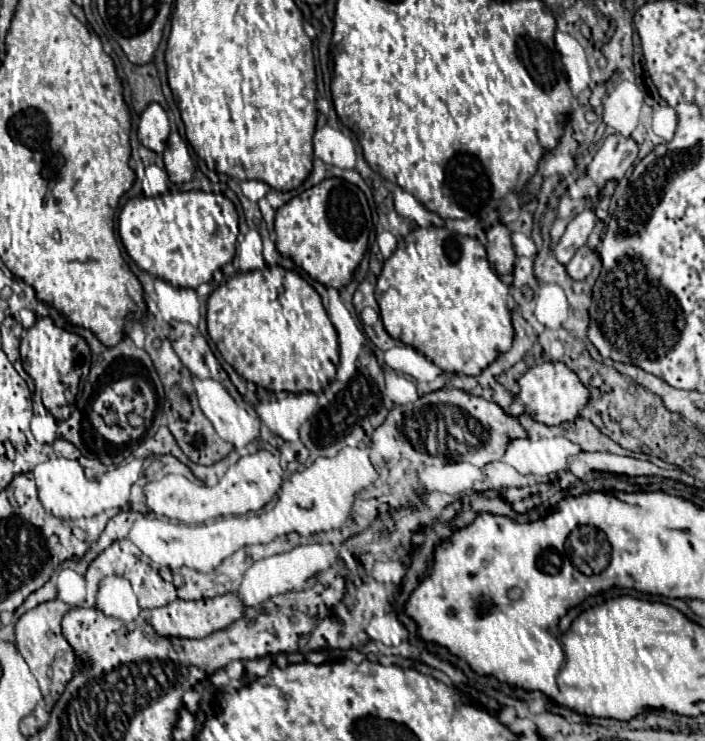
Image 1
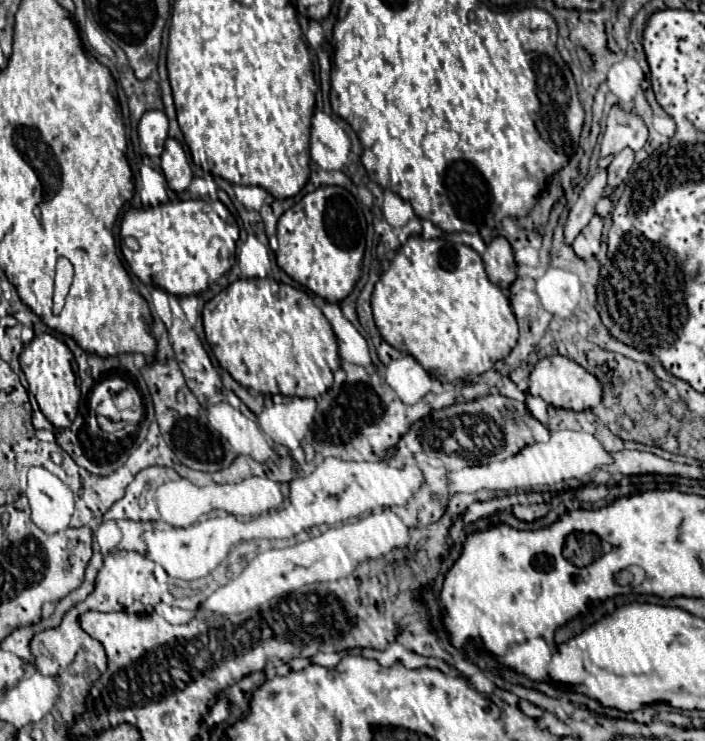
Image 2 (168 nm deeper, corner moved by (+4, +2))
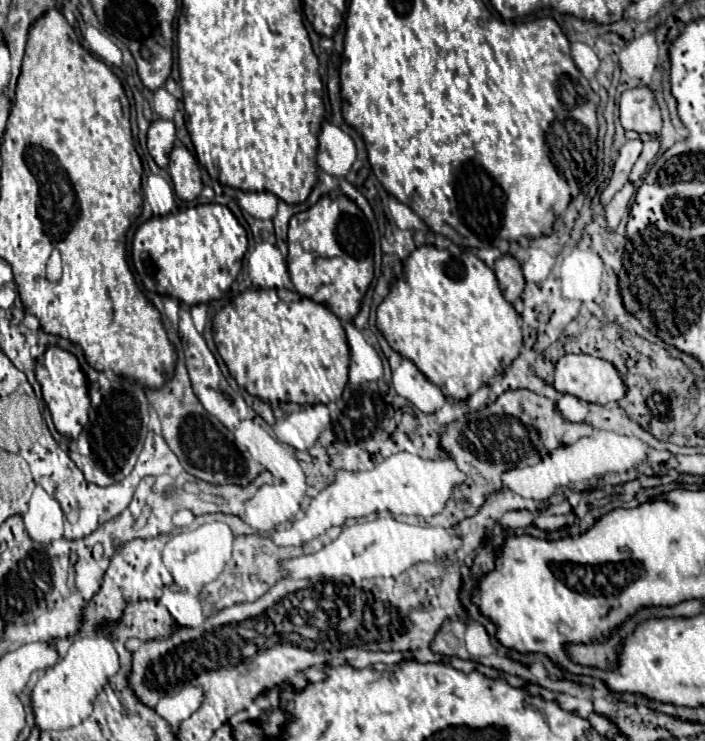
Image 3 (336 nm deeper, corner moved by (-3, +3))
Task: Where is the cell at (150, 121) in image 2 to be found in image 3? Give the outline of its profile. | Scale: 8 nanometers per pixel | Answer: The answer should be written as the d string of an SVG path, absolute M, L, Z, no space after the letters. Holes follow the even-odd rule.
M154 120L148 128L148 152L160 168L168 166L168 156L172 152L176 134L172 120Z

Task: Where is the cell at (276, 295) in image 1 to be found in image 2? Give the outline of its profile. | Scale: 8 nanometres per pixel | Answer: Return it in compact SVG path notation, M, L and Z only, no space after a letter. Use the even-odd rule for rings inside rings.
M245 279L245 281L235 281L231 283L227 289L223 289L217 297L213 297L205 307L203 307L203 327L205 335L207 335L207 343L211 345L211 351L213 355L217 357L219 365L223 369L227 369L231 373L231 377L247 387L247 389L253 389L257 393L263 393L263 395L275 395L275 393L281 393L281 395L287 395L287 397L319 397L321 393L325 393L333 384L333 373L339 369L341 365L341 359L339 359L339 351L337 351L337 337L329 325L329 321L325 319L325 315L321 313L321 309L313 303L311 297L307 297L303 291L291 287L291 285L283 285L283 283L273 283L269 279Z

